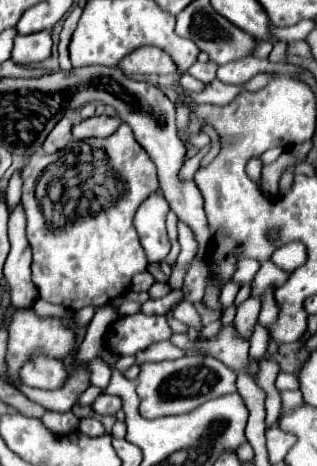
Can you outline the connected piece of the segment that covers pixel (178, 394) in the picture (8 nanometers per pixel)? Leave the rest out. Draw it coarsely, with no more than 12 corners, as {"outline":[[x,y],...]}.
{"outline":[[214,357],[142,363],[140,415],[190,413],[236,393]]}

